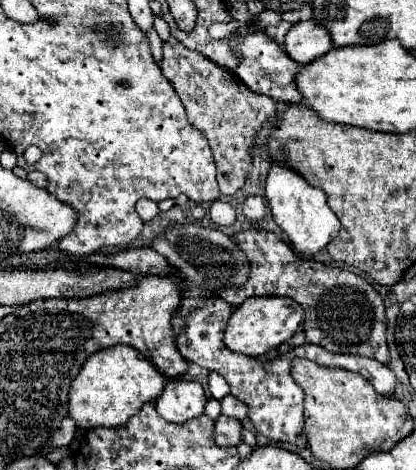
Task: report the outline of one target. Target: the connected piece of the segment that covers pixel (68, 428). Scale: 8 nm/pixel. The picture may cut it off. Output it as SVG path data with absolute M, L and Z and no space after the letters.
M64 417L62 423L60 423L60 427L52 433L54 447L66 447L66 445L70 445L70 441L74 439L74 433L76 433L76 423L72 419Z

